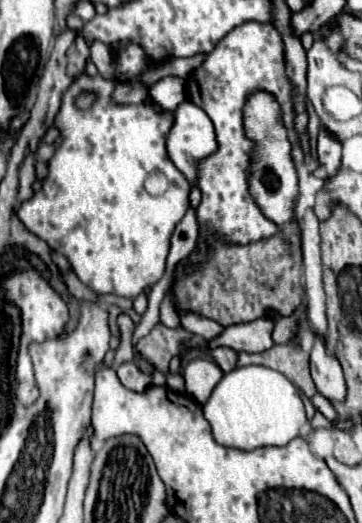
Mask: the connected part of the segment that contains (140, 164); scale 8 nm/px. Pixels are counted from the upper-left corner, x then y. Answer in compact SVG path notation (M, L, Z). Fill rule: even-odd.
M86 74L80 76L80 78L66 90L66 94L64 94L64 98L62 98L62 108L60 108L60 112L58 112L58 116L56 116L56 122L54 122L54 124L60 128L64 140L62 140L62 144L58 146L54 158L48 162L50 172L48 172L48 176L46 176L46 180L44 180L40 192L36 192L34 198L26 200L26 202L20 206L18 218L22 220L22 224L24 224L30 232L34 232L34 234L40 236L42 240L46 240L48 246L50 246L52 250L64 254L64 256L68 258L68 262L72 264L76 276L78 276L86 286L90 286L94 292L100 292L100 294L110 292L110 294L124 294L124 296L128 296L128 298L136 298L136 296L142 294L146 288L152 288L152 286L162 278L162 274L164 274L172 230L174 230L174 226L184 218L186 210L190 208L190 206L188 206L190 182L186 182L186 176L184 176L184 174L170 162L170 158L166 156L166 146L164 146L164 142L166 142L166 134L168 134L168 130L170 130L170 126L172 126L172 122L174 122L174 114L172 114L172 112L162 112L162 114L160 114L160 112L156 112L156 108L154 108L152 104L114 106L114 104L110 104L110 94L112 94L112 90L114 90L114 82L106 82L106 80L102 80L100 76L88 78ZM82 92L96 94L94 104L92 104L90 108L86 108L86 110L82 110L82 108L76 106L76 98L78 98ZM154 172L162 174L166 177L167 181L170 182L170 186L167 187L166 192L164 192L162 196L150 196L150 194L144 190L146 174L148 177L149 174Z

